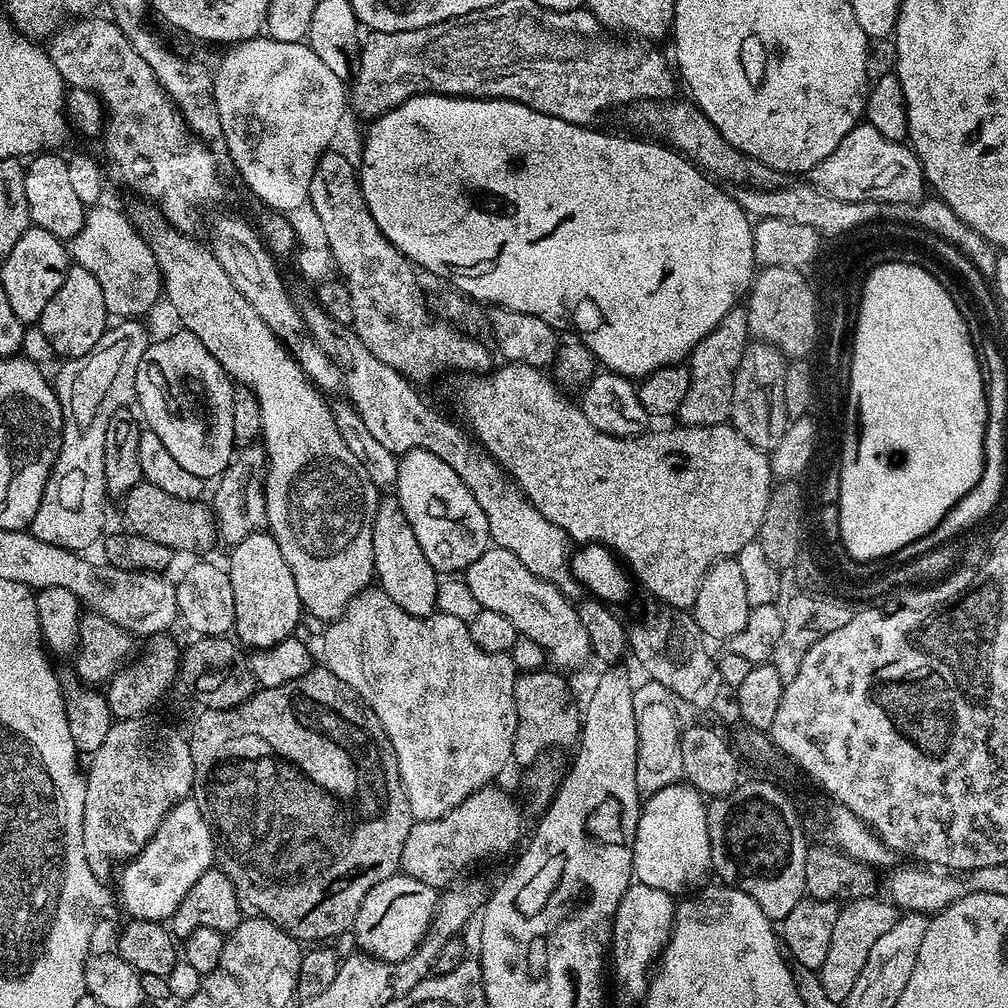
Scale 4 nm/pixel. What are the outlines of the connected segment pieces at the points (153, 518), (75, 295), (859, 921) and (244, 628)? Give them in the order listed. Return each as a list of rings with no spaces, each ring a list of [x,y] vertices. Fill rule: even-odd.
[[[141,482],[123,495],[122,503],[127,522],[125,525],[133,533],[162,544],[173,552],[204,552],[218,542],[215,516],[203,499],[174,498],[158,490],[158,486]]]
[[[72,266],[66,274],[66,282],[58,286],[54,298],[50,298],[46,310],[42,310],[38,329],[40,328],[41,334],[48,339],[49,346],[60,358],[73,360],[86,354],[86,350],[90,350],[90,346],[94,346],[94,342],[102,338],[109,324],[110,317],[106,310],[106,302],[102,299],[102,286],[98,286],[98,278],[94,278],[90,270]]]
[[[861,896],[858,900],[849,900],[840,908],[838,922],[834,922],[834,935],[830,938],[830,950],[826,953],[826,962],[818,969],[822,987],[830,1003],[839,1006],[849,997],[854,982],[858,980],[862,968],[870,955],[874,942],[886,934],[898,919],[897,907],[887,899],[876,896]]]
[[[265,530],[250,534],[250,538],[235,544],[231,552],[226,571],[228,583],[234,586],[235,639],[245,649],[255,650],[269,648],[293,635],[302,617],[302,605],[294,574],[290,574],[290,566],[286,566],[286,558],[282,558],[272,533]]]

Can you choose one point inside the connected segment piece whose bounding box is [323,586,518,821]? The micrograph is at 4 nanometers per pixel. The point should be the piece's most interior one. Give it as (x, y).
(448, 707)

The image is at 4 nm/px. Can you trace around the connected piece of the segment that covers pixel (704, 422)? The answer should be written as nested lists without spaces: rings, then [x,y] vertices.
[[[740,306],[729,310],[722,322],[718,322],[718,326],[714,326],[714,330],[710,330],[710,334],[702,338],[702,342],[698,342],[698,346],[692,351],[688,368],[690,390],[686,390],[686,398],[682,398],[682,406],[678,413],[681,425],[701,428],[729,423],[734,398],[734,374],[749,343],[747,314]]]

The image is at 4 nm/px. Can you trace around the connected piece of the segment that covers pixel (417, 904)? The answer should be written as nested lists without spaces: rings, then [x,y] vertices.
[[[397,874],[378,882],[378,886],[362,898],[358,918],[352,924],[351,935],[356,936],[356,944],[360,947],[357,949],[374,960],[385,960],[387,964],[410,958],[428,933],[437,903],[437,889],[426,886],[426,882],[418,882],[418,878]]]

